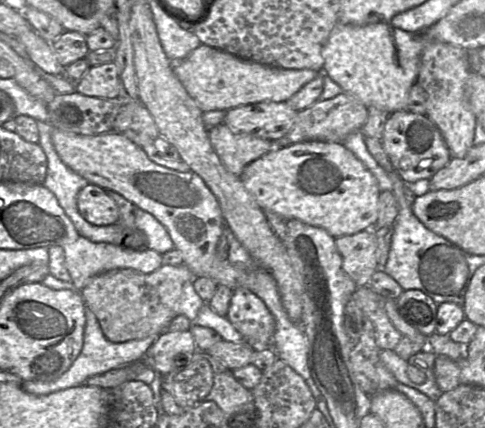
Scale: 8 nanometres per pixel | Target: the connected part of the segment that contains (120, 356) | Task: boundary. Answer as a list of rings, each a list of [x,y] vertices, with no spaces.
[[[85,306],[86,323],[83,333],[83,346],[80,354],[72,363],[70,368],[58,379],[49,382],[29,380],[23,381],[21,388],[33,395],[48,395],[50,393],[71,387],[84,385],[86,380],[92,376],[103,374],[109,370],[123,365],[134,365],[142,360],[150,346],[159,335],[149,336],[141,340],[131,340],[122,343],[112,343],[107,340],[101,330],[100,324],[92,311]]]

